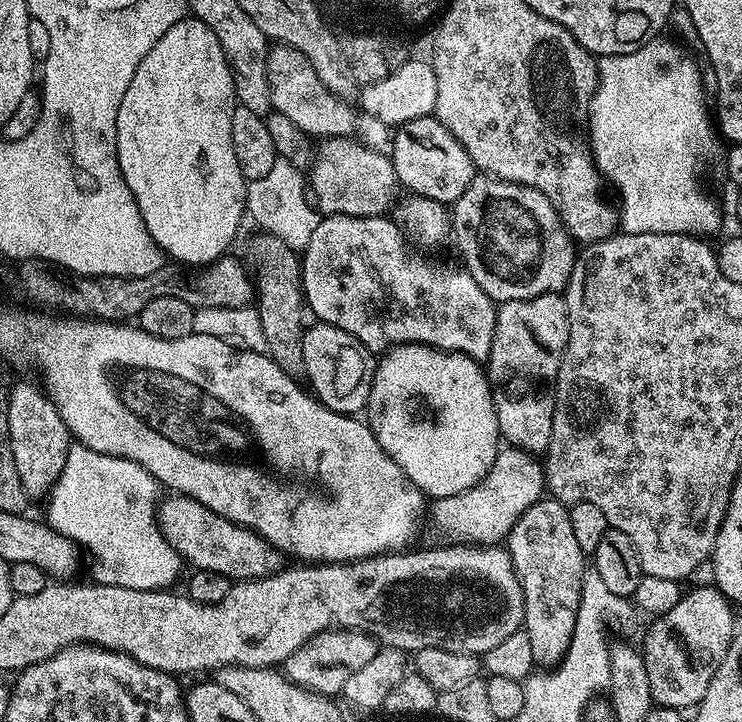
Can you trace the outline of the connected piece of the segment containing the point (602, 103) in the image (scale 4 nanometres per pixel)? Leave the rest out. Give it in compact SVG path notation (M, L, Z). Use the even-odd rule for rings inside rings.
M657 38L646 42L638 50L630 54L614 54L613 56L599 57L596 65L596 93L592 96L592 103L588 106L588 122L586 135L590 141L592 158L596 161L596 170L605 181L608 180L616 187L620 195L618 213L620 216L620 228L630 234L646 234L647 232L682 232L697 238L712 238L720 228L720 208L700 189L696 181L696 171L700 168L700 155L712 144L712 132L714 136L714 120L710 115L710 104L704 101L704 80L700 77L700 68L696 60L680 44L672 40Z

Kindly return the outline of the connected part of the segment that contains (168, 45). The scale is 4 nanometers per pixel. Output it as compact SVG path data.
M195 18L174 22L150 46L150 54L134 70L134 82L122 94L116 119L116 153L122 178L138 202L150 238L169 261L181 266L207 266L219 260L231 249L228 247L235 242L240 223L246 220L248 185L234 154L234 138L230 138L230 122L237 106L236 78L226 54L214 38L214 30Z

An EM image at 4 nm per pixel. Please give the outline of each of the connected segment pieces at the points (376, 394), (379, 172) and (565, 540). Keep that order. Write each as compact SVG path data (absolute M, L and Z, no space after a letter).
M397 344L394 348L389 348L387 352L379 357L374 382L370 390L368 407L366 409L366 420L370 425L372 433L378 438L378 442L394 462L410 478L410 482L424 493L425 497L441 500L454 494L469 492L477 482L490 470L490 466L496 461L496 454L502 447L502 437L498 418L496 417L496 407L492 401L492 385L488 379L488 373L482 367L481 361L470 358L461 352L444 352L441 348L433 348L431 344Z
M334 136L321 144L310 169L310 196L324 216L382 216L393 211L402 185L391 155L383 156L347 136Z
M541 498L514 522L506 547L524 591L522 630L530 634L530 647L534 649L537 665L551 665L559 661L574 638L574 622L586 571L586 553L574 538L568 508L559 500Z

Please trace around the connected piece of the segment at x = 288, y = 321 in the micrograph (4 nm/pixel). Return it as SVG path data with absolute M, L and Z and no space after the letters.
M258 234L248 248L247 267L254 281L254 307L260 312L263 333L266 336L267 355L290 374L290 378L307 381L306 354L302 354L302 342L306 331L306 301L302 279L302 260L298 252L282 238Z

